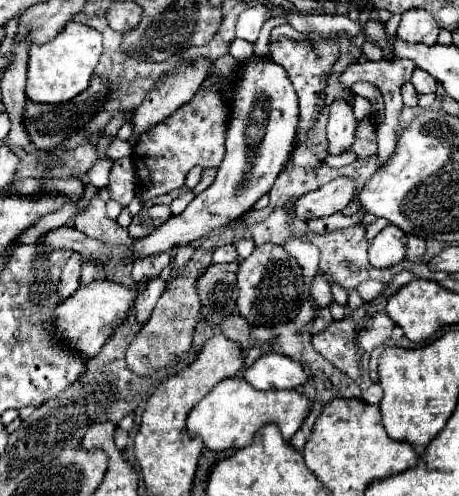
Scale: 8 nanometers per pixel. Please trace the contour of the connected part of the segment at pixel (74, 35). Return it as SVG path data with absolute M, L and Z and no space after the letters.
M70 22L62 32L48 44L34 44L28 58L28 84L26 96L32 102L58 104L68 102L88 88L94 68L102 54L102 34L82 22Z

